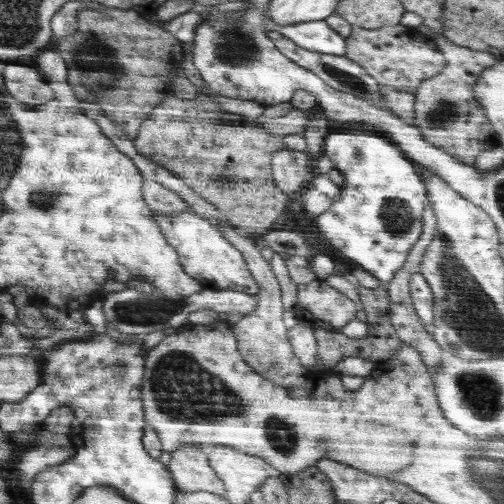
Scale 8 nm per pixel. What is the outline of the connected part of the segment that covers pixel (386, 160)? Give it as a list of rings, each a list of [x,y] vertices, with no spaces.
[[[333,127],[323,147],[333,168],[346,177],[346,187],[341,188],[340,199],[316,217],[316,230],[387,288],[423,233],[424,210],[428,206],[424,180],[420,180],[416,168],[392,142],[358,128]]]

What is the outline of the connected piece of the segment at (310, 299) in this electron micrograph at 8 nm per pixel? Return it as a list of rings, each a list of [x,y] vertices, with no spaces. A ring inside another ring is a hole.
[[[319,278],[298,285],[297,300],[294,312],[299,319],[309,321],[314,327],[338,331],[349,325],[358,312],[352,300]]]

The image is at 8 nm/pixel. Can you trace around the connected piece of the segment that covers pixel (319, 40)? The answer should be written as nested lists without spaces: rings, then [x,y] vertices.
[[[263,16],[268,31],[276,31],[293,39],[302,48],[315,50],[322,54],[345,56],[345,38],[332,30],[325,20],[299,22],[292,26],[278,26],[269,16]]]

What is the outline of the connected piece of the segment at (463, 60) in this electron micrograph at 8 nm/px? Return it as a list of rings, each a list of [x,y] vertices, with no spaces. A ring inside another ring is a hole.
[[[444,34],[435,39],[448,63],[440,74],[422,82],[415,90],[413,125],[419,128],[426,142],[456,154],[462,162],[474,163],[482,150],[488,150],[498,142],[498,134],[491,125],[485,110],[476,100],[474,85],[482,72],[496,64],[496,57],[489,52],[470,50],[450,42]]]

